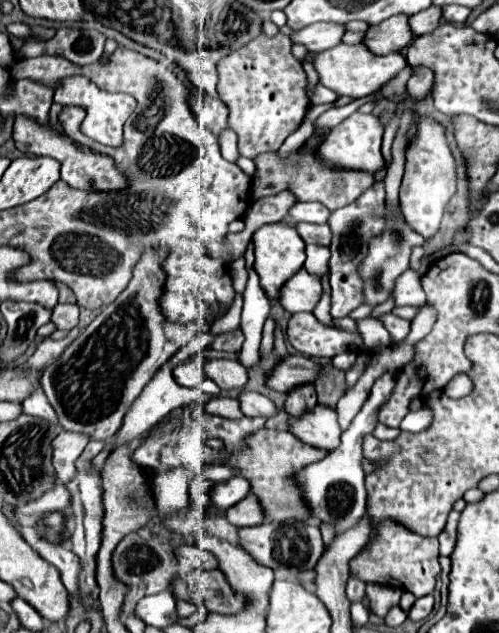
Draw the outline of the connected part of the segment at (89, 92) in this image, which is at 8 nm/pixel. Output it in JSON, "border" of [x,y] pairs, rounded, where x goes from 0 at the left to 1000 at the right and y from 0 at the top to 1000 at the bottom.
{"border":[[[166,120],[126,123],[106,145],[106,161],[122,164],[122,167],[162,167],[162,171],[170,171],[174,183],[162,194],[162,209],[178,218],[186,218],[190,224],[202,224],[202,227],[214,227],[214,231],[246,227],[246,196],[251,196],[255,183],[271,174],[271,155],[263,155],[259,148],[222,148],[214,142],[202,142],[178,123],[166,123]]]}

